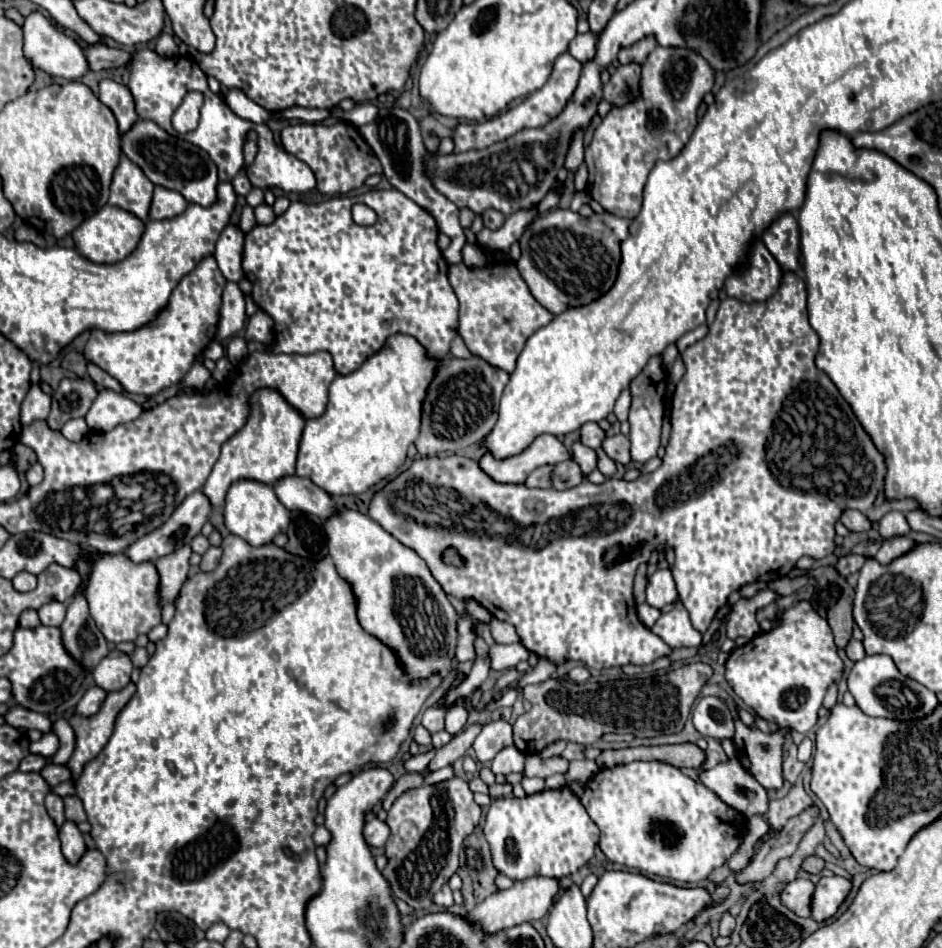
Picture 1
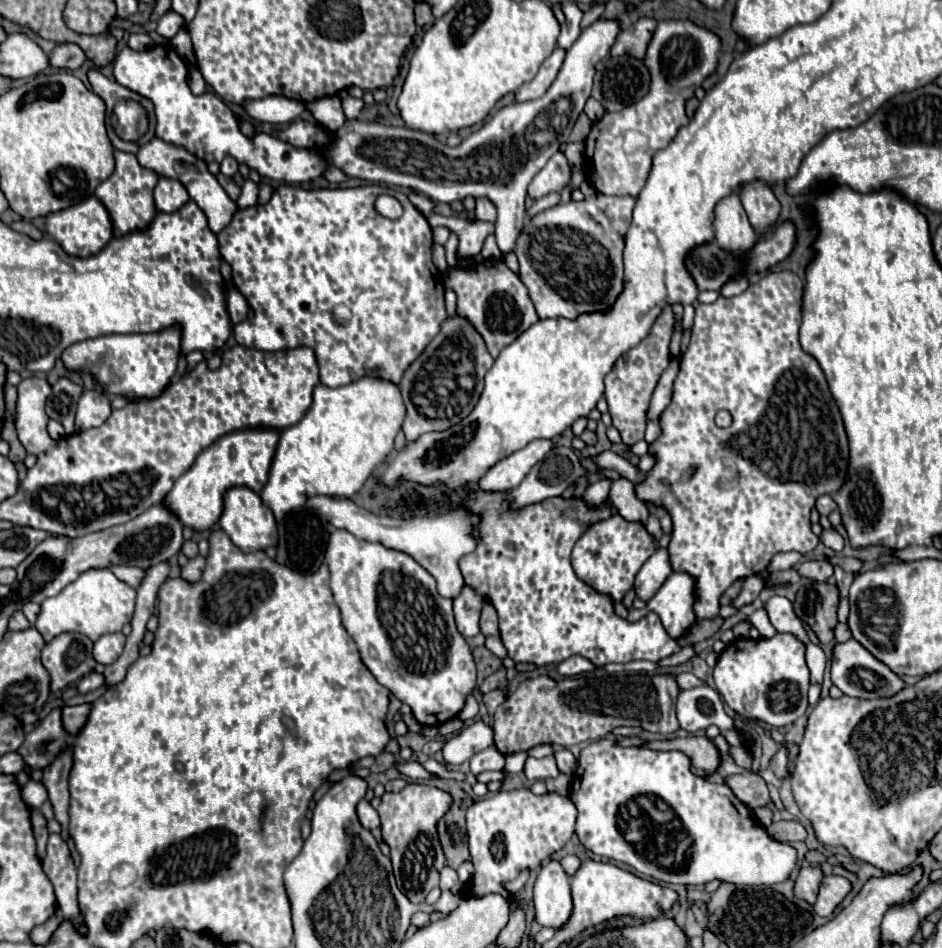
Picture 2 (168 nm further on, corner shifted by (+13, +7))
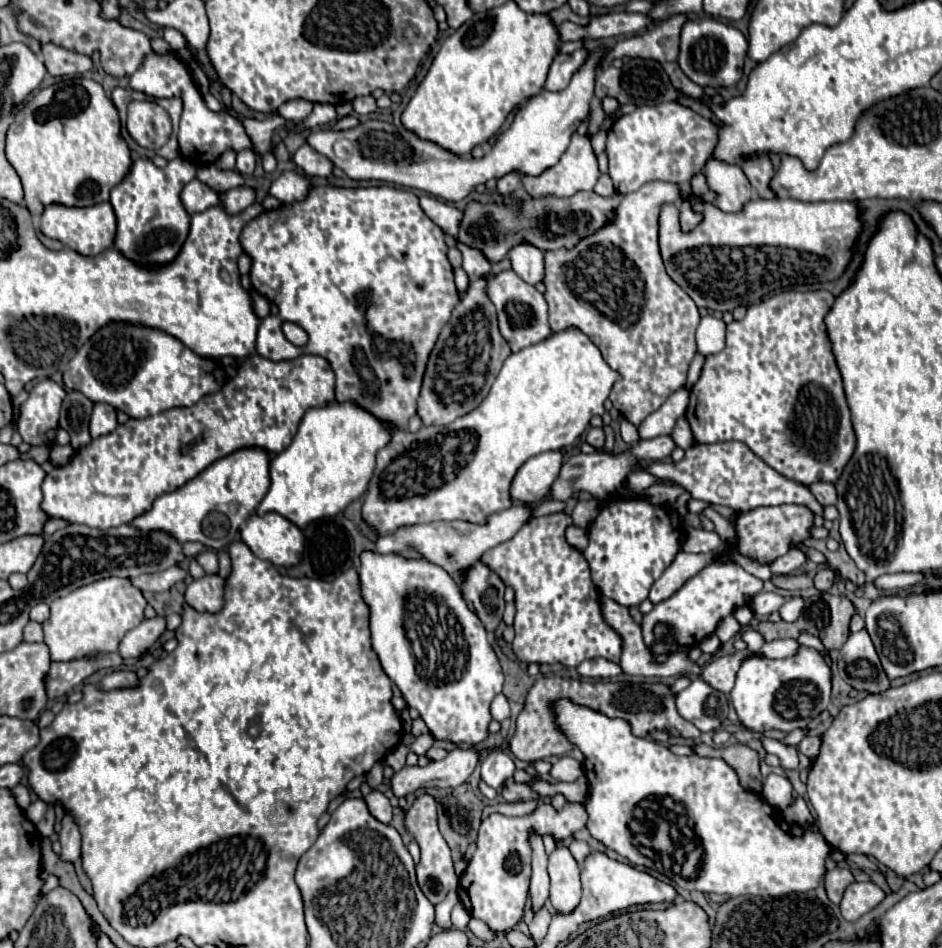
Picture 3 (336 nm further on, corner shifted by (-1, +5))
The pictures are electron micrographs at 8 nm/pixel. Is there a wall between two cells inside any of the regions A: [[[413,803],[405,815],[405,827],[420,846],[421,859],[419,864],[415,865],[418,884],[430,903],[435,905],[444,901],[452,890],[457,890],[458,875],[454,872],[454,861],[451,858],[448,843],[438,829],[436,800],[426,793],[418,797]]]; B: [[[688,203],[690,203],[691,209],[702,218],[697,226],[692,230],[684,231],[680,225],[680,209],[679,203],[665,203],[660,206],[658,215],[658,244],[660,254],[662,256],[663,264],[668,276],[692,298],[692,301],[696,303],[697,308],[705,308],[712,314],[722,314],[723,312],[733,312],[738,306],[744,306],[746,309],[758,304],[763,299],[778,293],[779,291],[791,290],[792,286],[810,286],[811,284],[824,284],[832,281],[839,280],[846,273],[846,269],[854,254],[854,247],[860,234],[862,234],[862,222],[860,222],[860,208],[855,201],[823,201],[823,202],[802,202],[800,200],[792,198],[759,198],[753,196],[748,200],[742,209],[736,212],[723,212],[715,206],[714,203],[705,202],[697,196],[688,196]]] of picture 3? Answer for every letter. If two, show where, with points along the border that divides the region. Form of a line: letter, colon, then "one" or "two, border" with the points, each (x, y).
A: one
B: one

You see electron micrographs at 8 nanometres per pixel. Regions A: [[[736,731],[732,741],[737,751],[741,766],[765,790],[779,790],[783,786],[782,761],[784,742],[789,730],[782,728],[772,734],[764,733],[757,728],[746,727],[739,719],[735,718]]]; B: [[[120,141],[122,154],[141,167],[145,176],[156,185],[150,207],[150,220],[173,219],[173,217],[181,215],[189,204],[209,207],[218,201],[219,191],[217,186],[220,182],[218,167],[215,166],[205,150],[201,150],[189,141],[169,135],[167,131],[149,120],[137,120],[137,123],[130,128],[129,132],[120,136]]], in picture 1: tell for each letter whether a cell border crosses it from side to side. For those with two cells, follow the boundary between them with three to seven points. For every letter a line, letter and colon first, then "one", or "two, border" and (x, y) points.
A: one
B: two, border (156, 186), (160, 185), (176, 190), (189, 203)

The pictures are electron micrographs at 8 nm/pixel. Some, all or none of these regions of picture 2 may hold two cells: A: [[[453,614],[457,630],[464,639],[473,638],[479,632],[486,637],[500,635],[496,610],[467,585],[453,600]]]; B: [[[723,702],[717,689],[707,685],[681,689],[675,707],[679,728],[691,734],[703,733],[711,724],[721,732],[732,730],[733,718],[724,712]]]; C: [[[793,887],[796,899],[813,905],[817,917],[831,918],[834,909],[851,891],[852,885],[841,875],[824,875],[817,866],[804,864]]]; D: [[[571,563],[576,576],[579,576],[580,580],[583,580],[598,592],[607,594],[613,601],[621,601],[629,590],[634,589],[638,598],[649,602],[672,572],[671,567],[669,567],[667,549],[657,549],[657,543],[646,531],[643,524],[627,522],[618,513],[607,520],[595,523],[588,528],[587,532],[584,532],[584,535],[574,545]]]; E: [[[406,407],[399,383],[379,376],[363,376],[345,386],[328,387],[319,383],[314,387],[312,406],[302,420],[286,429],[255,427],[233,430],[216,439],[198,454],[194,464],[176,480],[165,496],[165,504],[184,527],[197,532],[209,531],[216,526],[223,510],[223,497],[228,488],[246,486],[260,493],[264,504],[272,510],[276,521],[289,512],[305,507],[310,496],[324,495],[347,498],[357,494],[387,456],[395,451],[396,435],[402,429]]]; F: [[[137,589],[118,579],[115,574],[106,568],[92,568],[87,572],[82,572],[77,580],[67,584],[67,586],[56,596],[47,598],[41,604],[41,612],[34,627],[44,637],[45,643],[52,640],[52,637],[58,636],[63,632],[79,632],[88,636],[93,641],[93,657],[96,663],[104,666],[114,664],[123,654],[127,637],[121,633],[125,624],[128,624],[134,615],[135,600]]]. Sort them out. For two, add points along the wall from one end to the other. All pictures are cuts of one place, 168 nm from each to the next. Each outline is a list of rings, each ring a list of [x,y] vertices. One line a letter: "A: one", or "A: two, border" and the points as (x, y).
A: two, border (485, 601), (482, 604), (478, 619), (480, 631)
B: one
C: two, border (823, 876), (819, 882), (816, 899), (813, 904)
D: two, border (657, 549), (636, 572), (632, 585), (633, 588)
E: two, border (281, 429), (275, 452), (271, 459), (267, 482), (260, 493)
F: two, border (120, 632), (104, 633), (93, 641)

